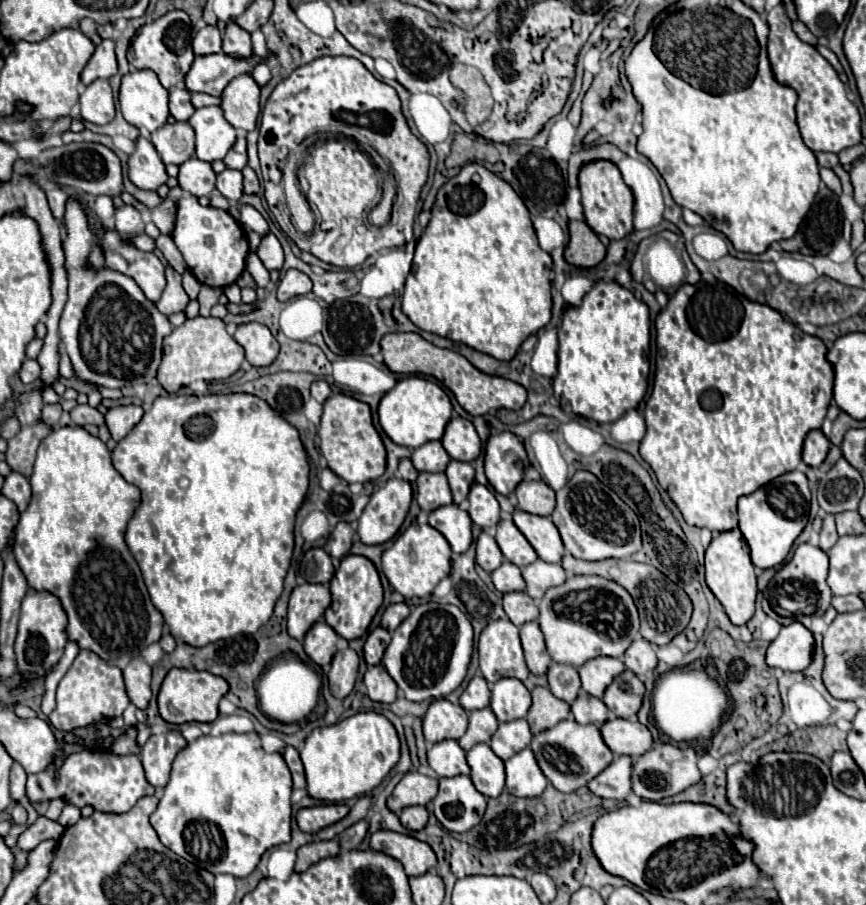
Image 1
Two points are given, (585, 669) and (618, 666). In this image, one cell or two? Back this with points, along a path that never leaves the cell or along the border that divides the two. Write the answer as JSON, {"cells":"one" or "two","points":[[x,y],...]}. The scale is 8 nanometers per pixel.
{"cells":"one","points":[[601,663]]}

